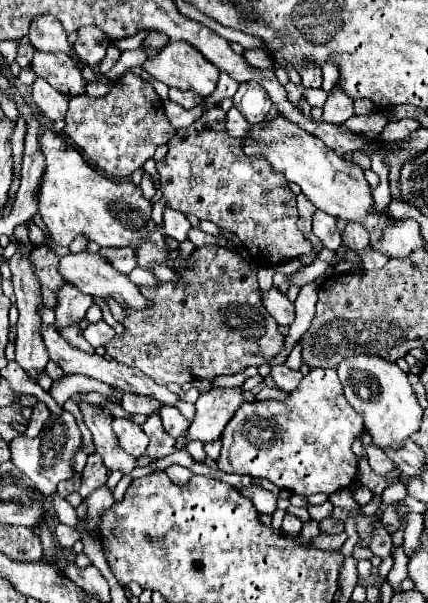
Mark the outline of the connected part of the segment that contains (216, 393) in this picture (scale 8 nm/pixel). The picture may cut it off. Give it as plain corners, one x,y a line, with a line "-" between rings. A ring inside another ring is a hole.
211,389
203,393
195,403
195,419
189,427
189,441
199,439
201,443
209,443
221,437
225,425
231,421
233,413
243,405
243,389

